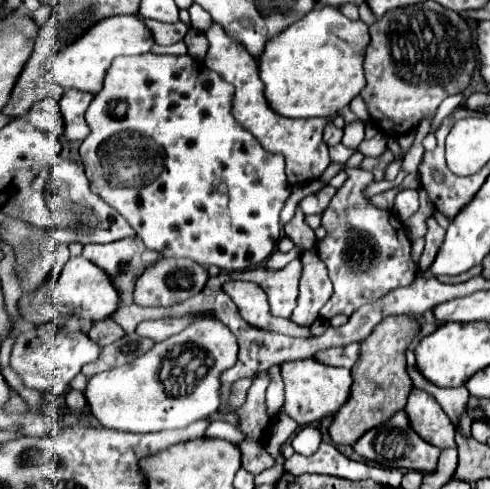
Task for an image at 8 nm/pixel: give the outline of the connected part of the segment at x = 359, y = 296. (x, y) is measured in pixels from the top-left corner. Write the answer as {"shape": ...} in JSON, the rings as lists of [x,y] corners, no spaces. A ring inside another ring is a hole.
{"shape":[[[344,168],[344,172],[348,174],[348,180],[342,184],[342,188],[338,188],[322,218],[322,226],[328,230],[328,234],[324,240],[318,240],[318,254],[334,284],[332,298],[320,310],[320,318],[324,320],[330,320],[336,314],[350,316],[362,304],[378,300],[384,296],[384,292],[394,288],[410,286],[416,278],[416,268],[410,260],[410,240],[404,232],[404,224],[390,210],[380,210],[368,204],[362,194],[362,190],[374,180],[372,172],[362,168]],[[358,246],[370,248],[360,250]]]}

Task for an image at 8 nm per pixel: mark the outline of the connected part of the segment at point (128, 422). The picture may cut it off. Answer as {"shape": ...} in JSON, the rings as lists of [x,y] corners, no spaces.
{"shape":[[[200,320],[154,344],[132,364],[94,374],[86,384],[86,402],[94,418],[110,430],[160,432],[186,428],[216,412],[220,372],[236,362],[234,334],[218,320]]]}

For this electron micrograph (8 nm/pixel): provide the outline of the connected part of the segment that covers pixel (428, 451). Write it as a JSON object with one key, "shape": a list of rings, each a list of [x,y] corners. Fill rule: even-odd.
{"shape":[[[396,412],[388,422],[380,424],[378,428],[368,430],[354,444],[354,450],[362,458],[366,458],[374,464],[380,464],[384,468],[412,468],[412,470],[420,470],[420,472],[432,472],[436,468],[436,460],[440,454],[440,448],[434,448],[432,444],[420,440],[420,436],[416,436],[416,432],[412,432],[404,412]]]}

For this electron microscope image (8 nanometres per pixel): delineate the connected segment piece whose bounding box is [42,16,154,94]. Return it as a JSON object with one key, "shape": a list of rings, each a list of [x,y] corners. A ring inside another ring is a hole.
{"shape":[[[110,16],[94,26],[90,26],[76,42],[72,42],[68,48],[60,50],[50,62],[44,64],[42,76],[46,80],[52,80],[60,84],[64,90],[82,90],[96,94],[102,88],[104,72],[108,70],[110,62],[116,56],[132,56],[132,54],[144,54],[154,44],[150,30],[138,20],[138,16]]]}

